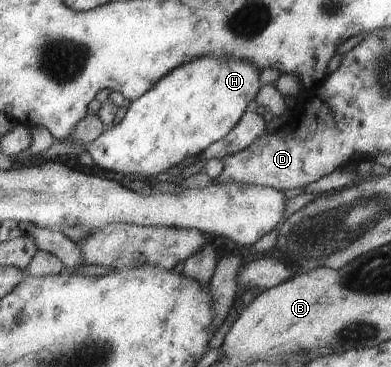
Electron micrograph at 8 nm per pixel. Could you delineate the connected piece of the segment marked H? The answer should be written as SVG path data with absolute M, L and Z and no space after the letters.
M204 56L195 60L190 60L188 63L175 67L171 72L168 72L164 77L161 77L146 93L140 95L135 100L132 100L127 108L127 111L120 120L114 126L106 128L94 141L87 143L87 151L90 153L92 160L92 167L95 167L98 172L106 175L112 175L112 173L122 173L122 175L133 175L134 177L155 177L161 171L166 171L172 165L178 165L182 163L188 156L196 156L200 151L206 149L208 145L222 139L225 133L228 133L234 124L240 119L240 116L245 112L246 104L255 99L256 92L260 85L258 85L258 75L260 70L253 65L246 63L245 61L238 61L227 57L213 58L210 56Z

